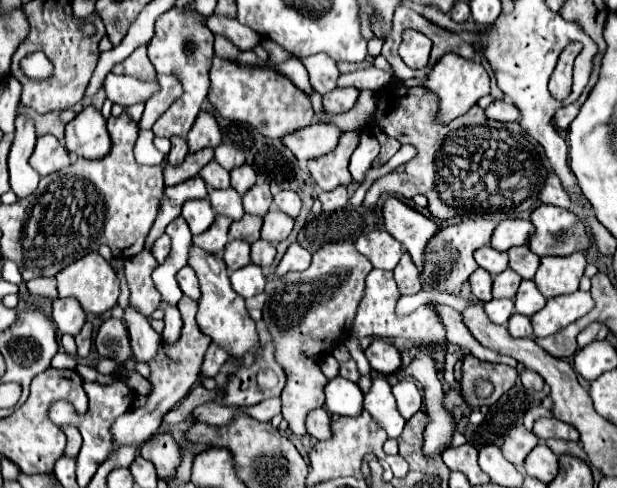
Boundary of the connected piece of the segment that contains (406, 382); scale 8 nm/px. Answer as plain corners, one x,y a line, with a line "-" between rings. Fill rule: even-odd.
402,379
392,387
392,393
398,403
398,411
404,419
410,419
416,411
422,407
422,393
416,389
416,385
410,379

